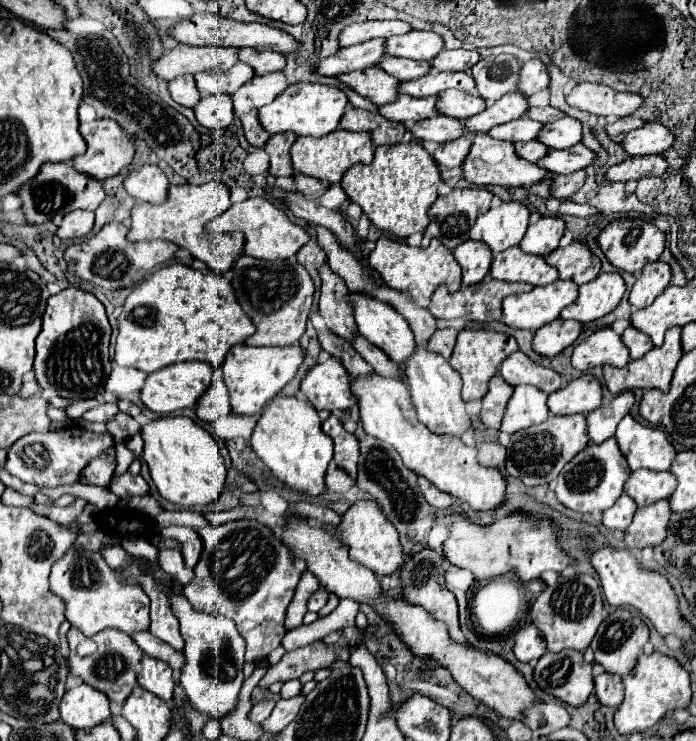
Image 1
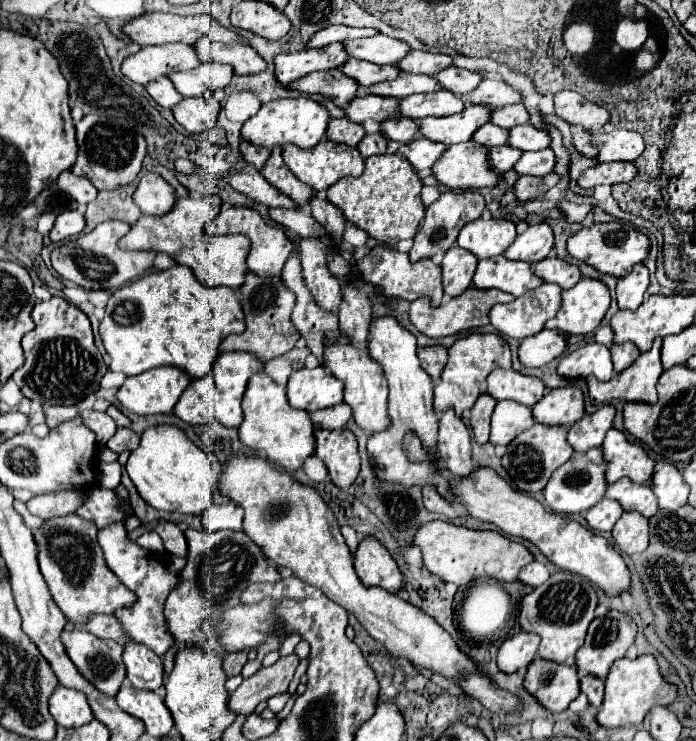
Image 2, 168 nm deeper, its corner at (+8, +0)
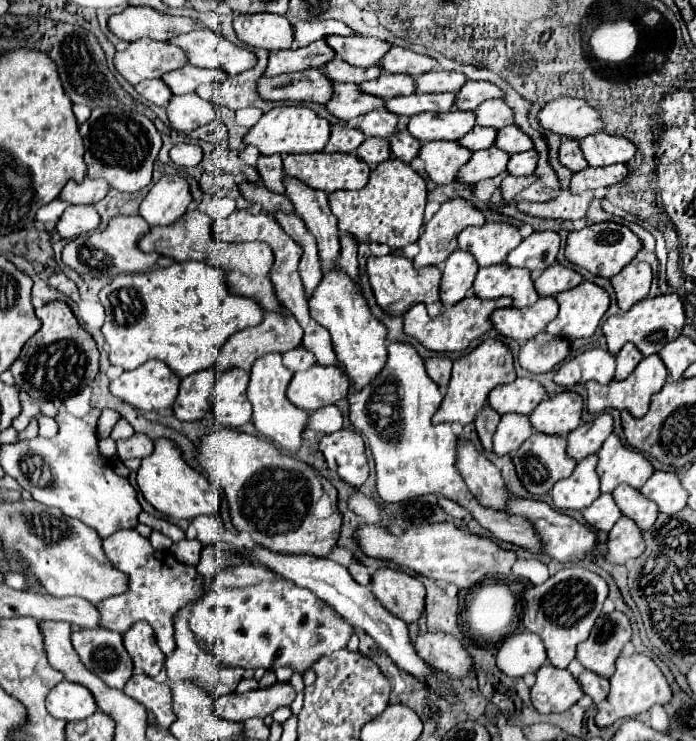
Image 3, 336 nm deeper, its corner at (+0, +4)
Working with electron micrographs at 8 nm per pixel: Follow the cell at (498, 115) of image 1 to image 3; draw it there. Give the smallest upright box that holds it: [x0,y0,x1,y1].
[407,110,475,142]

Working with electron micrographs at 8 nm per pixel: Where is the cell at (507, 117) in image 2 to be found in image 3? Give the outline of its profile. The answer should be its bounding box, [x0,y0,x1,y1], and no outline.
[475,100,513,130]

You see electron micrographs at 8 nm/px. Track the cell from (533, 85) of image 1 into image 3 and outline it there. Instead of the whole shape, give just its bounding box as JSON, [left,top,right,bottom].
[455,80,503,112]

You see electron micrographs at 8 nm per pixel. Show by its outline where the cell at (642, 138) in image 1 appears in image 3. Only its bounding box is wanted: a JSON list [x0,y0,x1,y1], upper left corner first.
[579,132,637,166]

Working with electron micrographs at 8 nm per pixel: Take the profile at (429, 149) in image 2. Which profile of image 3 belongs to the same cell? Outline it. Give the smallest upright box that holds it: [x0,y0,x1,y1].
[389,132,421,162]

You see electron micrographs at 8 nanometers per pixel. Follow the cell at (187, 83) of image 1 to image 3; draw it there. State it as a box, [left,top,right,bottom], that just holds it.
[135,78,171,106]

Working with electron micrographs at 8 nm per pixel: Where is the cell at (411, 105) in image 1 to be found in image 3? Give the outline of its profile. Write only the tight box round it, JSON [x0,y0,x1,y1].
[325,84,383,120]

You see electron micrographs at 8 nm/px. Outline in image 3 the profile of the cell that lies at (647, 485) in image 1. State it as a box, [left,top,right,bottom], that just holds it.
[613,484,657,532]

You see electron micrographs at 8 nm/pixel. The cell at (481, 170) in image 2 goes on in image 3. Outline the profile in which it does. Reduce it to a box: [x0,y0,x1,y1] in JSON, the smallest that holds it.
[419,142,471,184]

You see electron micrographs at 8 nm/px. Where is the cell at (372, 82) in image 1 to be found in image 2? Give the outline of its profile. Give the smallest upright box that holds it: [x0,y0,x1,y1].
[289,68,363,108]

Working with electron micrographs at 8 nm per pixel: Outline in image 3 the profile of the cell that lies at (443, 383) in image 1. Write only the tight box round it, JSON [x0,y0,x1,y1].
[457,440,509,512]

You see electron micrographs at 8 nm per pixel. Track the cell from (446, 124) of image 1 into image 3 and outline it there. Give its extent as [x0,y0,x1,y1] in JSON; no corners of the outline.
[357,110,397,136]

